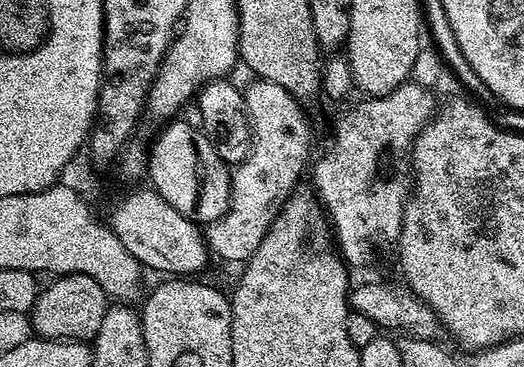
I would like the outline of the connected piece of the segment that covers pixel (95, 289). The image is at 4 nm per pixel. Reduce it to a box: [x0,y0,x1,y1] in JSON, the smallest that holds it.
[30,273,110,339]

